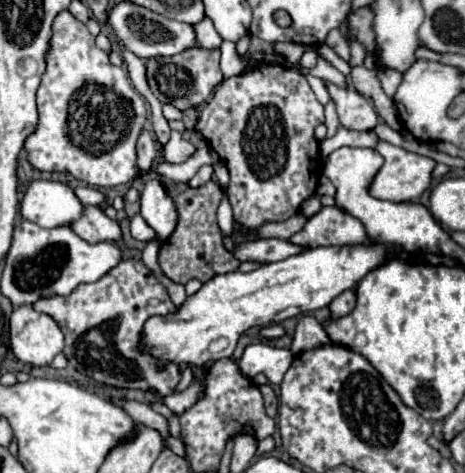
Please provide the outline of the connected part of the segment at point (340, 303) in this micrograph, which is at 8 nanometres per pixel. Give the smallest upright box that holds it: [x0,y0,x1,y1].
[330,290,356,318]

